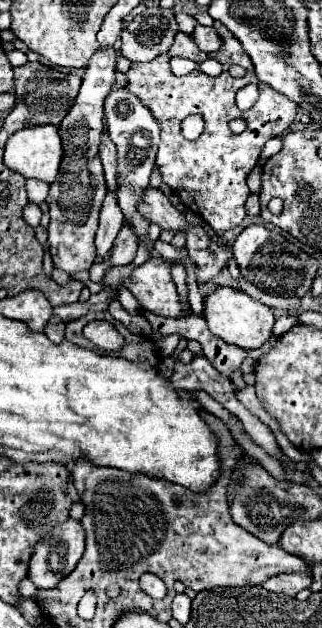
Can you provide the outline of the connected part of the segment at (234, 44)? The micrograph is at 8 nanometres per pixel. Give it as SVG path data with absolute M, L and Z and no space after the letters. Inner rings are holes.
M220 21L214 23L216 31L224 39L222 51L218 51L214 57L216 59L234 59L232 63L244 63L248 59L246 67L246 77L234 79L230 77L228 71L222 71L218 77L210 77L202 73L200 69L194 69L188 75L174 75L170 71L170 57L186 57L186 59L204 59L202 51L196 47L196 41L192 35L178 33L174 37L174 45L170 47L168 55L162 55L150 63L132 63L128 69L128 89L140 97L140 101L152 111L156 121L160 123L160 145L158 145L158 155L156 163L160 165L162 171L162 181L172 187L172 191L178 193L182 203L196 215L200 215L214 231L222 233L228 229L234 229L236 225L242 223L246 209L244 203L250 195L250 189L246 185L248 173L254 169L262 147L266 145L268 139L282 135L290 123L296 119L296 103L284 97L282 93L274 91L270 85L260 83L248 53L242 49L240 41L230 33L226 25ZM248 83L258 83L260 85L260 99L250 111L240 111L236 107L236 91ZM200 113L206 121L204 133L196 141L186 141L182 133L178 131L178 123L192 115ZM234 117L242 117L248 123L248 129L240 135L232 133L228 129L228 121Z

